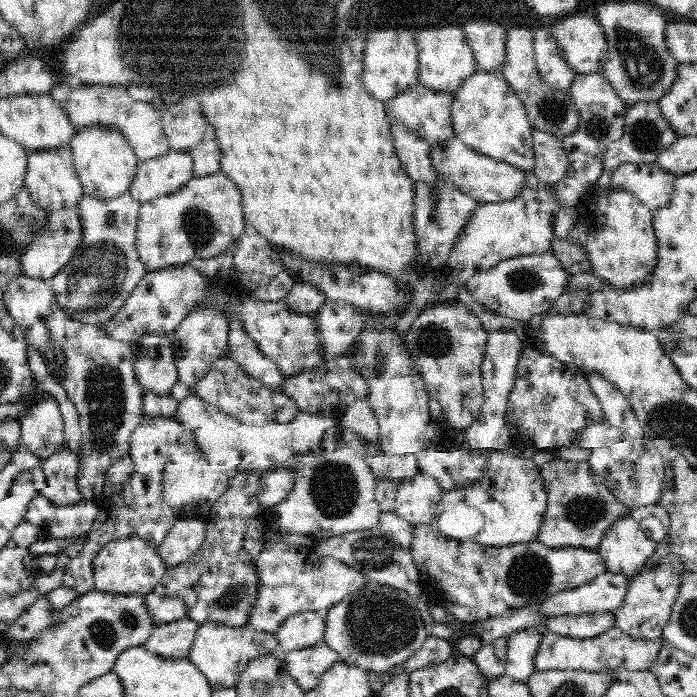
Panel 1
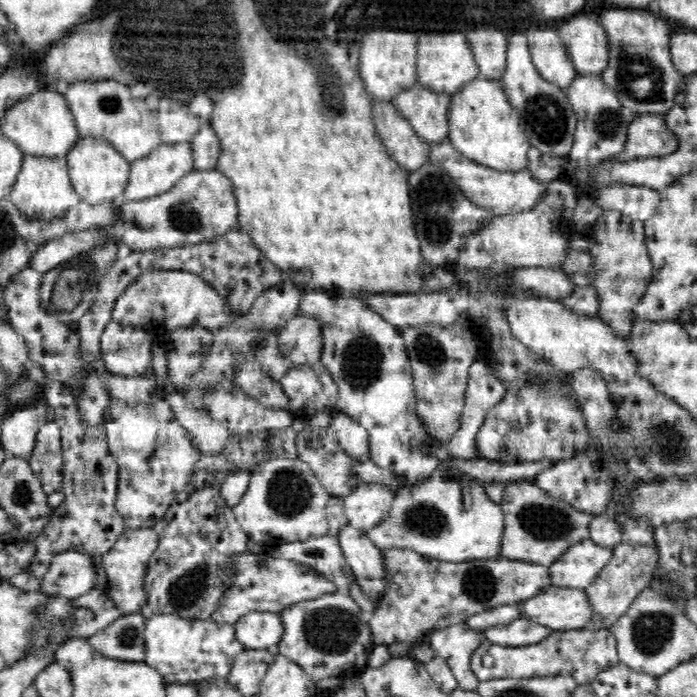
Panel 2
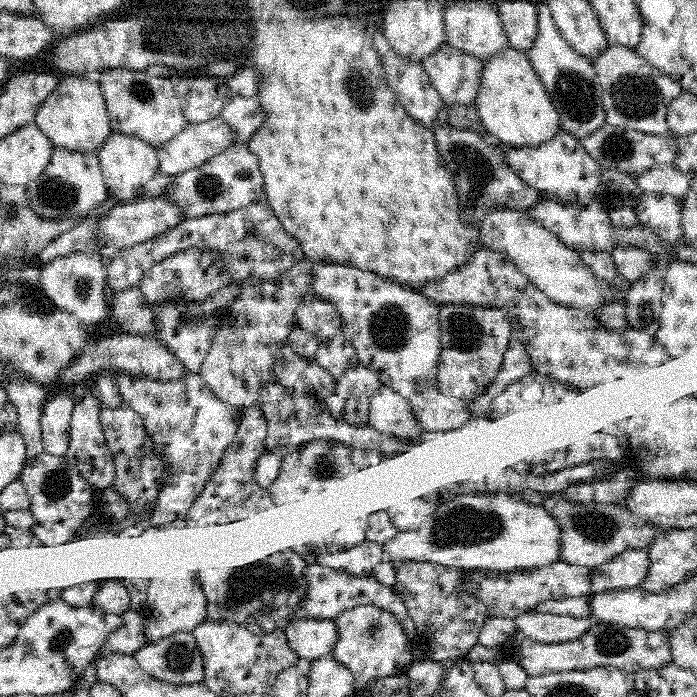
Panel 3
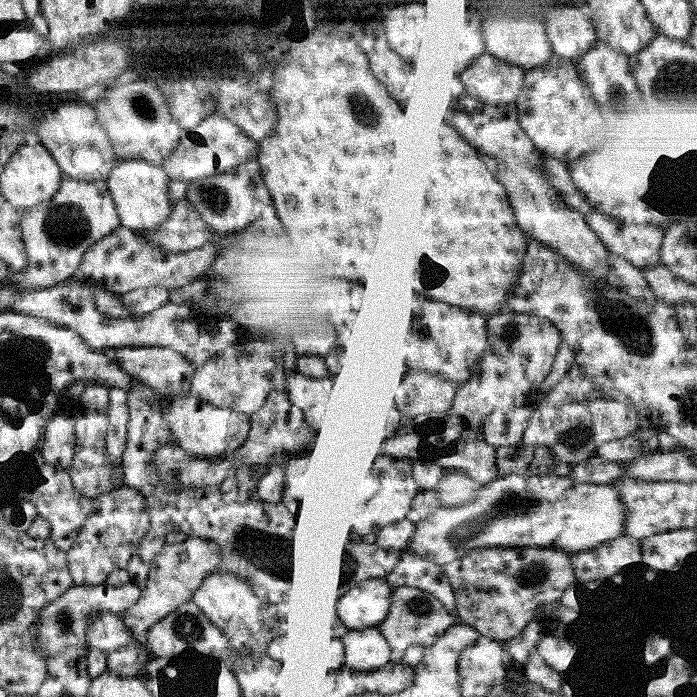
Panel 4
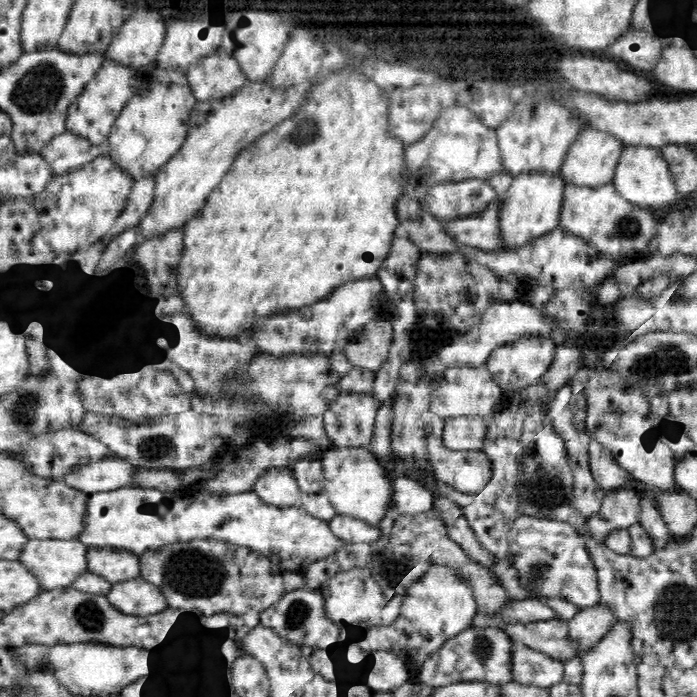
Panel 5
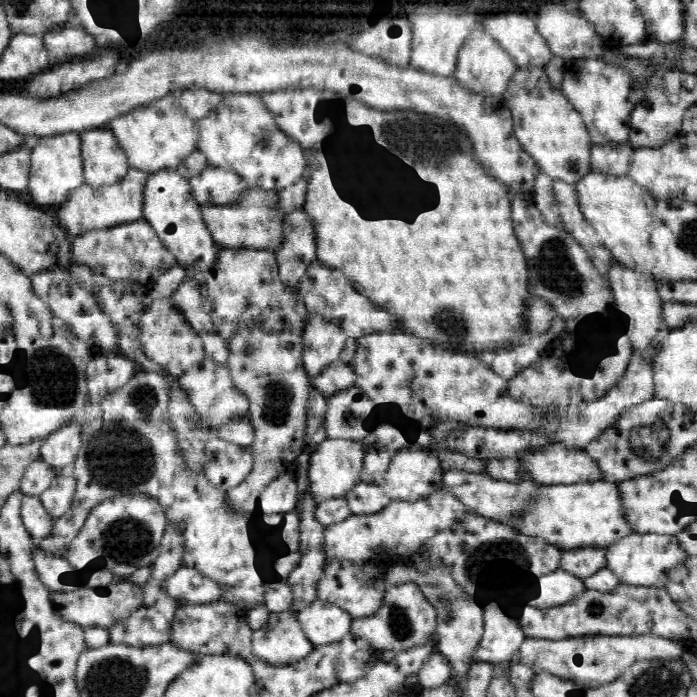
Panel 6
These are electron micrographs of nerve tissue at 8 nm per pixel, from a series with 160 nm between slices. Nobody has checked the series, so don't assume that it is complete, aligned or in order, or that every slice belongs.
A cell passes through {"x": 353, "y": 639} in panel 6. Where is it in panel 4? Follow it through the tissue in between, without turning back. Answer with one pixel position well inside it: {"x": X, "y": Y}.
{"x": 262, "y": 681}

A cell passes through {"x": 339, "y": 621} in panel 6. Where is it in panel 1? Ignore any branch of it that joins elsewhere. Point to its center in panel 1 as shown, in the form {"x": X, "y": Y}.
{"x": 344, "y": 687}

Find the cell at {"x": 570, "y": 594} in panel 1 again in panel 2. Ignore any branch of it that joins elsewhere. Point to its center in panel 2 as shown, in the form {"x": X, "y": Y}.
{"x": 559, "y": 608}

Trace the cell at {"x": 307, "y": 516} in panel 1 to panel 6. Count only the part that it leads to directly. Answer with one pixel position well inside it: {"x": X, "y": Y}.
{"x": 336, "y": 466}

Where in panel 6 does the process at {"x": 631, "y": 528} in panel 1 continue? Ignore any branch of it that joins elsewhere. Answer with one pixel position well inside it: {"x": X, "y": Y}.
{"x": 653, "y": 560}

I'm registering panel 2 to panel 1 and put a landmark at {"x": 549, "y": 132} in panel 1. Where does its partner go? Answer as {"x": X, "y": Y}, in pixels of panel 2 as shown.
{"x": 537, "y": 143}

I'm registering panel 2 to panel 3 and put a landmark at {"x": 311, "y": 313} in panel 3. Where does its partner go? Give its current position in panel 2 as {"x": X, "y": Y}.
{"x": 285, "y": 339}

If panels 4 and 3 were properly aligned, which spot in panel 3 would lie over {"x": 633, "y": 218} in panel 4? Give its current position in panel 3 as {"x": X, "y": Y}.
{"x": 596, "y": 215}

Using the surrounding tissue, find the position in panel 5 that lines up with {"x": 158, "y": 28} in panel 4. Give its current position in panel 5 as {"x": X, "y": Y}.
{"x": 514, "y": 34}

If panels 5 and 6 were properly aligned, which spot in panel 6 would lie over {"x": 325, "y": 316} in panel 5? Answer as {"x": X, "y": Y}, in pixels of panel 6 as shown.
{"x": 363, "y": 312}

